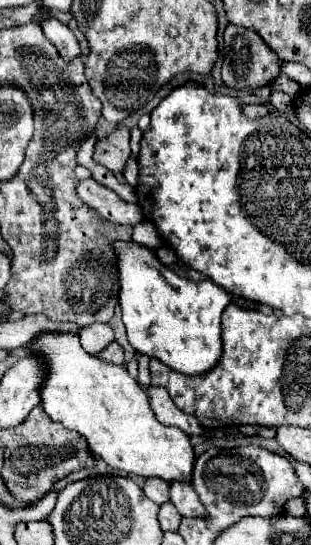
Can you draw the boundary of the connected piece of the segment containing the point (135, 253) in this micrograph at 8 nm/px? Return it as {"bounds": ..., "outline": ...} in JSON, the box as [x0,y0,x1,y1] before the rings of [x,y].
{"bounds":[112,240,230,376],"outline":[[[116,240],[112,248],[120,278],[118,302],[122,308],[122,322],[128,332],[128,342],[136,352],[158,358],[176,372],[190,376],[214,368],[222,354],[220,316],[230,302],[228,292],[212,284],[212,280],[194,284],[192,280],[180,278],[156,258],[154,250],[138,242]]]}

